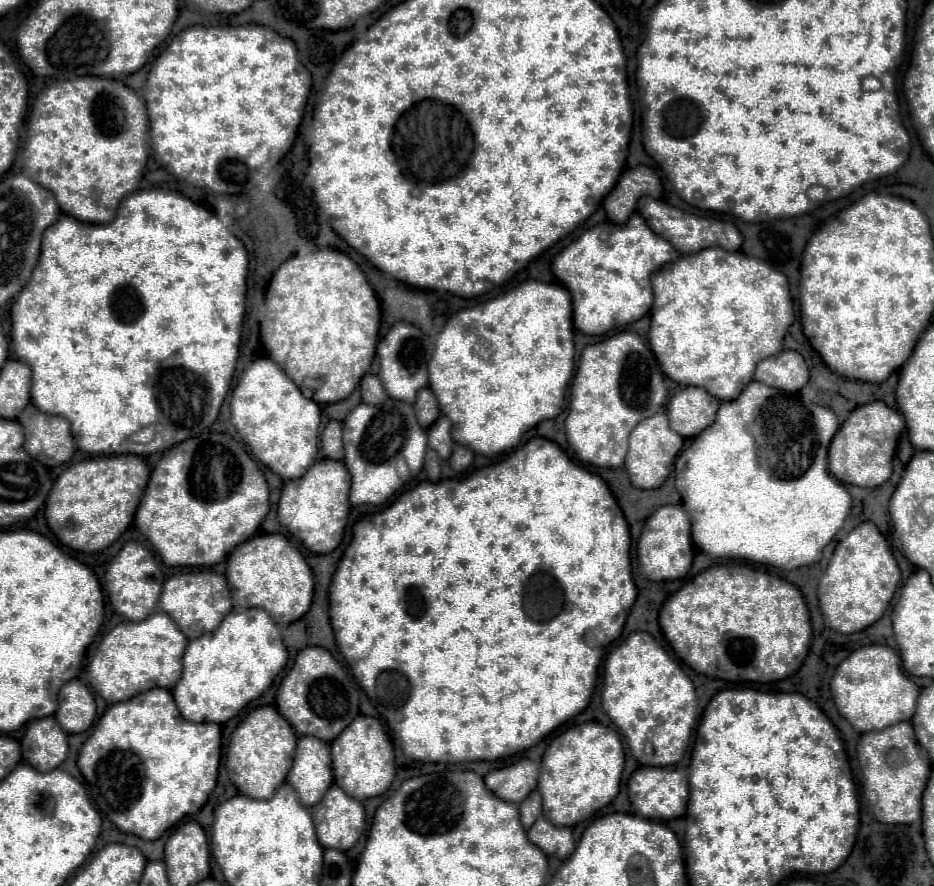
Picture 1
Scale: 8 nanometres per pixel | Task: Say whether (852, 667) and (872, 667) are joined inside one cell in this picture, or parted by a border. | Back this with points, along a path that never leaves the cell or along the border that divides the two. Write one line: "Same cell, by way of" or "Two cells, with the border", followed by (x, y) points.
Same cell, by way of (862, 669)

